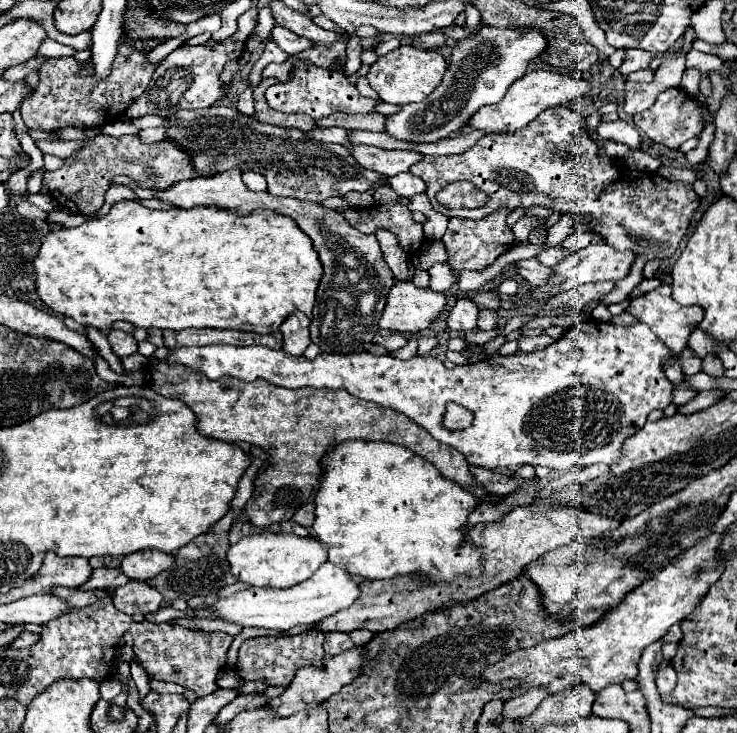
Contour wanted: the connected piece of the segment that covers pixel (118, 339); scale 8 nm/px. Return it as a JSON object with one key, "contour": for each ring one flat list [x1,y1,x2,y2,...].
{"contour":[[113,330,113,332,109,334,109,344,111,344,113,352,115,352,119,358,131,356,131,354,137,352,137,340,135,340,131,334,123,332,123,330]]}

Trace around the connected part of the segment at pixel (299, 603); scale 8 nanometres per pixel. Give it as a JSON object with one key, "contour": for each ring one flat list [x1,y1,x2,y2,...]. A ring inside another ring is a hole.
{"contour":[[325,562,309,580,297,586,285,590,247,588,227,598,217,598,215,602,209,604,209,610,215,618,239,624,241,628,257,626,269,630,289,630,299,624,317,624,327,616,333,616,335,612,349,608,359,596,361,596,361,588,353,580,353,576,345,568,333,562]]}

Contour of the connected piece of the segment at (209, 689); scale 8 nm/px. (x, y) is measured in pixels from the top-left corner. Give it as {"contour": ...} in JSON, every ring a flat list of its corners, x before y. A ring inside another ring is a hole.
{"contour":[[139,622,131,626,133,634,133,650,139,658,141,666,147,670,147,674,155,680,175,682,189,690,193,690,199,698,209,696,217,690,215,678,219,670,227,664,227,650,233,642,229,634,223,632,211,632,211,634,199,634,189,628,173,626,169,622,153,624,153,622]]}

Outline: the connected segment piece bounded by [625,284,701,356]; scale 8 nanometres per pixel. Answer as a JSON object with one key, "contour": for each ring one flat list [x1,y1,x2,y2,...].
{"contour":[[661,284,659,288,651,290,651,292,645,294,645,296,631,298,631,300,629,300,629,308,627,308,625,312,633,314,639,322,647,324,647,326,655,332,655,336,661,338,661,342,663,342,675,356,679,356,681,350,687,346,689,334,695,330,697,322,701,320,701,308,699,308,699,306,683,308,681,304,677,304,677,302,671,298,671,286,667,286,667,284]]}

